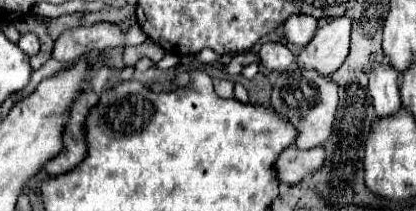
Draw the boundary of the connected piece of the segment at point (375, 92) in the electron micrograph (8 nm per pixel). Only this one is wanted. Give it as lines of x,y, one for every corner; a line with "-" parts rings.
382,64
372,70
370,74
370,94
372,104
378,118
392,116
400,110
400,82
398,72
392,70
388,64

